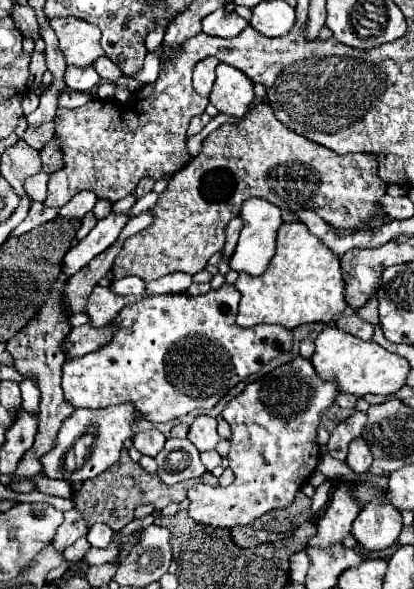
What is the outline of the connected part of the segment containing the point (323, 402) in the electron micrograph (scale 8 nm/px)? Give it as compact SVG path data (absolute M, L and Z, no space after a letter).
M298 356L284 368L274 370L272 374L264 376L262 380L250 382L236 398L232 398L226 408L222 410L224 420L230 424L230 468L234 470L234 482L230 486L208 486L208 484L194 484L188 490L188 514L198 520L200 524L214 526L214 528L234 528L234 526L246 526L260 516L264 516L270 510L286 508L294 502L296 492L302 488L302 484L312 476L320 462L320 446L316 440L318 426L320 426L320 414L336 402L340 394L338 384L334 380L322 380L314 368L314 364Z

